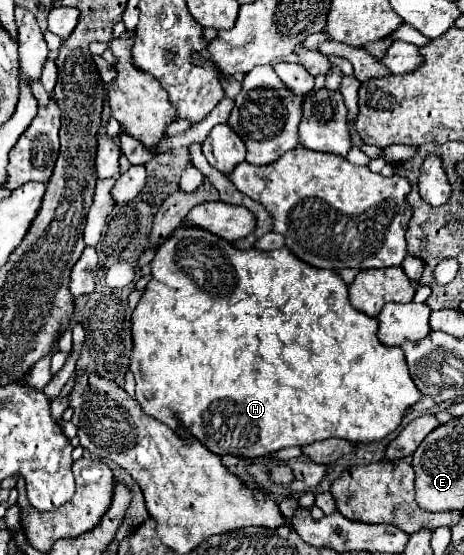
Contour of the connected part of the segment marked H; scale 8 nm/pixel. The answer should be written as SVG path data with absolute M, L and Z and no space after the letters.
M179 225L171 237L165 239L163 245L155 251L151 261L151 281L147 283L135 311L131 317L131 335L133 335L133 351L131 351L131 371L137 381L135 399L143 407L143 411L151 417L159 417L171 429L179 429L183 425L189 429L189 435L199 439L209 451L217 455L235 455L241 459L255 459L277 453L283 447L291 445L309 445L315 441L323 441L329 437L343 437L353 443L379 441L401 423L407 407L421 399L419 389L409 379L409 369L405 363L405 355L401 347L385 347L377 337L377 319L357 311L349 303L347 283L339 277L337 271L315 269L309 263L301 263L287 247L275 251L241 251L233 247L231 241L221 239L219 235L195 227L195 225Z

